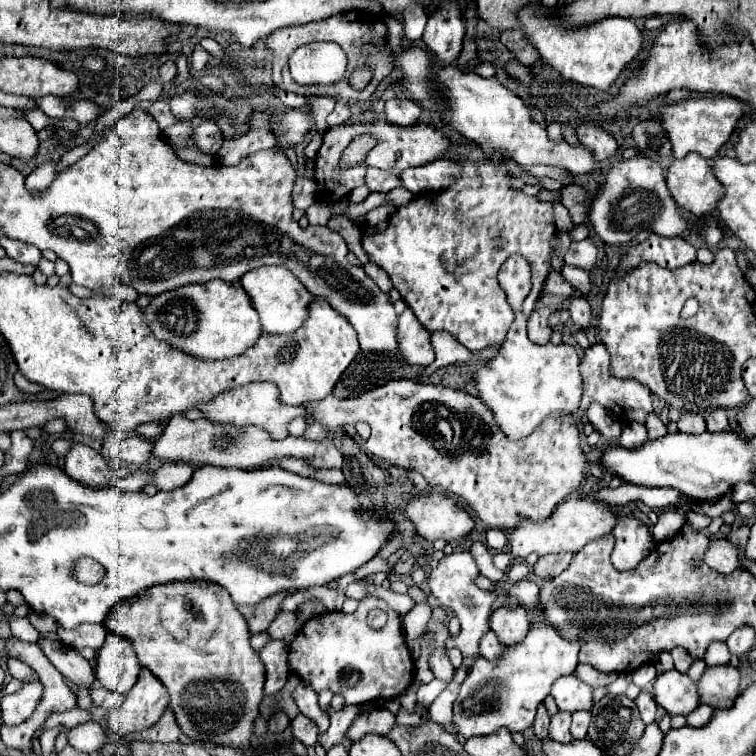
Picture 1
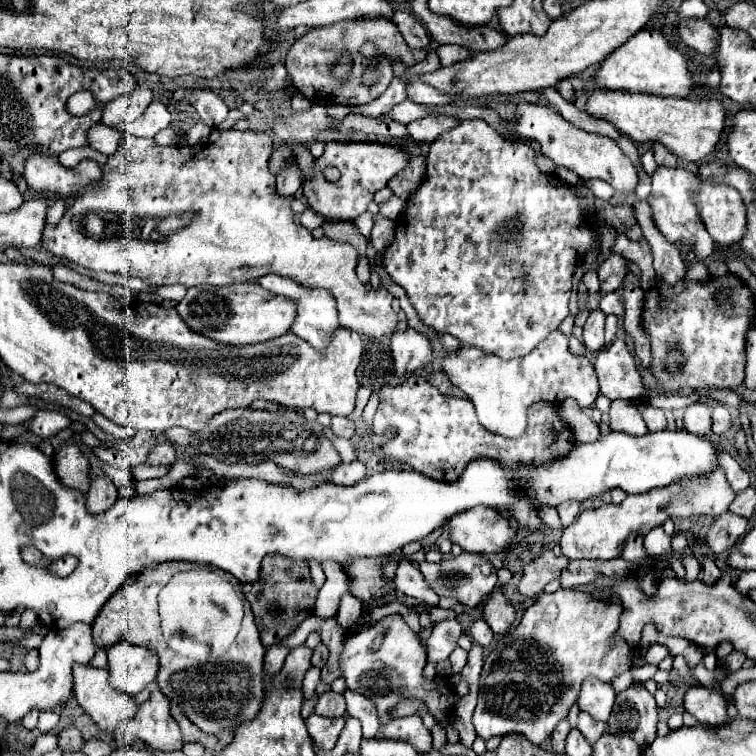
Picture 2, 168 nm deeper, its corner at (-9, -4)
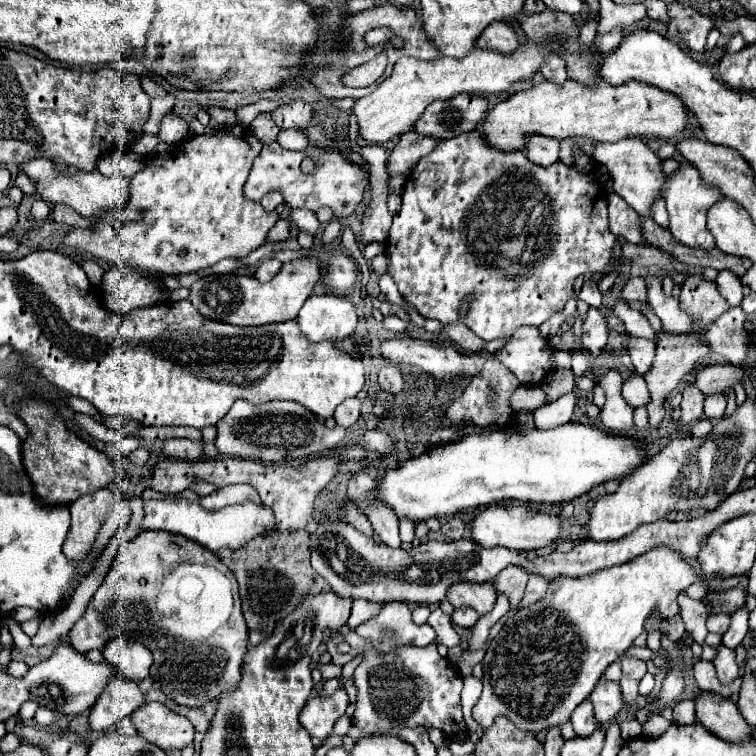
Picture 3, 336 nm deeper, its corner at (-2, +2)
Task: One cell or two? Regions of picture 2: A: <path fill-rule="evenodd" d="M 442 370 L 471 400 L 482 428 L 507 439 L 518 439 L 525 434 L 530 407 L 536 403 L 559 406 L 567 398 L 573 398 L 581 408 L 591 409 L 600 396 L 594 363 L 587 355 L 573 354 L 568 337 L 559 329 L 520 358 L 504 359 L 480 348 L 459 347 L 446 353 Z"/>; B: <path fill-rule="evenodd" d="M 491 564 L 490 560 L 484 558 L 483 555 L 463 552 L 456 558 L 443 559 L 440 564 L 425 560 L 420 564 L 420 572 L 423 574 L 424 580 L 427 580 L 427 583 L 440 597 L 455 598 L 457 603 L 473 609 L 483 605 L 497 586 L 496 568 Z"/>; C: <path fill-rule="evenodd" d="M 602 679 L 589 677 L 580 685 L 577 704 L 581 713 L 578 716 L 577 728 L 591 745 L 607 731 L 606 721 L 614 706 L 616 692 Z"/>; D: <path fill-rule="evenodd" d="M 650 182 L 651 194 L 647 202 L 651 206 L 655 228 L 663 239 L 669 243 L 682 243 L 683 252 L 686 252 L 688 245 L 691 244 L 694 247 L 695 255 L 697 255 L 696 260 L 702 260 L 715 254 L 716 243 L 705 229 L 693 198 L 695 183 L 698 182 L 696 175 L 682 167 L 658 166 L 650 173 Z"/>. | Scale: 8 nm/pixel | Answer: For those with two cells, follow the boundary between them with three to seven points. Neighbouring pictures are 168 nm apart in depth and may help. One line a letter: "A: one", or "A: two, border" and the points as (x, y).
A: one
B: one
C: two, border (581, 711), (586, 711), (594, 719), (605, 721)
D: one

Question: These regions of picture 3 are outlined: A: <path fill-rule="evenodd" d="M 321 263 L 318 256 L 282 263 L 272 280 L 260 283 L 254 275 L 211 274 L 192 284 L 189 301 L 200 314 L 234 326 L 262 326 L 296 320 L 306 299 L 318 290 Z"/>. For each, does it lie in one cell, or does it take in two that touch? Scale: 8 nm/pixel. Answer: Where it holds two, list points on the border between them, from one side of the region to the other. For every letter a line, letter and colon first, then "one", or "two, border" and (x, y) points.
A: one

